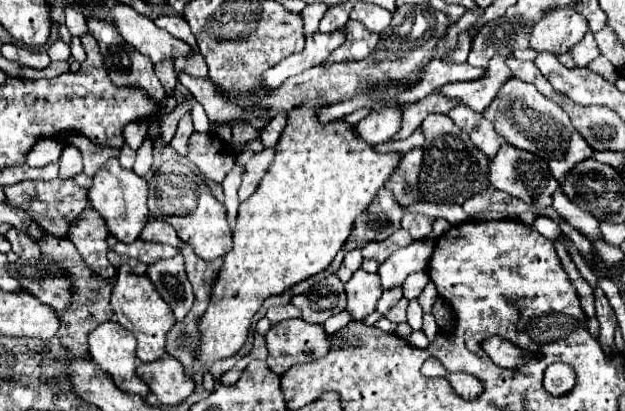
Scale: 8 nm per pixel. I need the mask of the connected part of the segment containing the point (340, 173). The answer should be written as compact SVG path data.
M316 97L288 111L288 123L284 135L276 145L274 163L268 167L254 195L248 197L248 201L240 203L234 247L224 257L224 265L214 285L210 305L198 325L202 341L200 349L196 351L196 359L202 363L214 363L218 359L236 355L246 343L252 317L266 297L284 293L296 283L322 273L332 263L344 241L350 237L356 217L368 209L376 191L384 187L384 183L400 163L402 153L376 153L372 145L356 135L356 125L346 123L344 119L320 123L316 115L324 107L326 101L322 97Z

